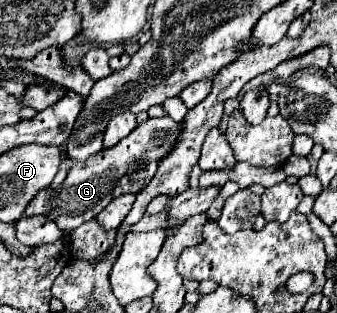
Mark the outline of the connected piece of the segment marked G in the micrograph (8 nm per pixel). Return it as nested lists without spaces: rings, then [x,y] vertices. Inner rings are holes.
[[[170,116],[162,118],[148,118],[142,124],[138,124],[130,136],[120,140],[112,148],[104,148],[98,154],[90,156],[88,160],[76,160],[72,162],[66,180],[56,190],[42,190],[34,202],[24,210],[24,216],[44,214],[50,220],[54,220],[62,230],[74,230],[80,224],[92,220],[98,212],[104,210],[112,202],[112,190],[116,182],[124,176],[128,164],[132,162],[160,162],[178,142],[182,134],[182,122],[174,122]]]

